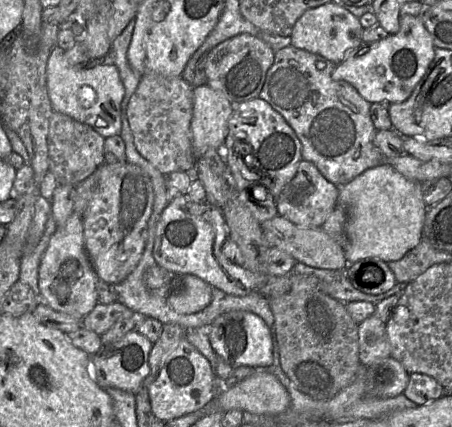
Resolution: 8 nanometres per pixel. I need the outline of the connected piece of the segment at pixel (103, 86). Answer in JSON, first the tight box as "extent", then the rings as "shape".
{"extent":[47,45,125,138],"shape":[[[56,45],[48,58],[47,89],[53,111],[89,125],[104,138],[120,136],[121,105],[125,88],[119,70],[114,64],[93,68],[73,67],[65,58],[65,51]]]}

